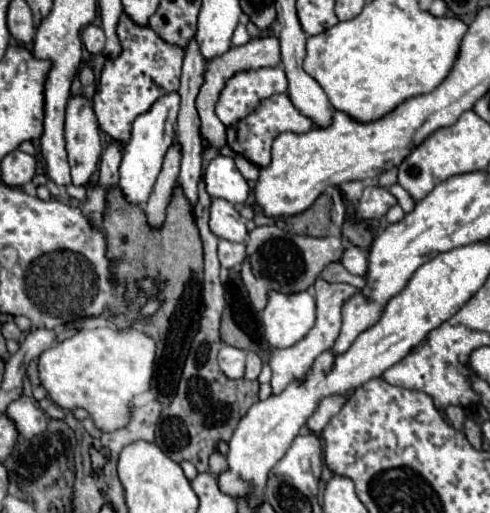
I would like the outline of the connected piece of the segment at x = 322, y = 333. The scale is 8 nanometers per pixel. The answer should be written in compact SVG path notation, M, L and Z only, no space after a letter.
M318 279L316 285L316 307L318 307L318 315L316 315L316 323L312 327L312 331L296 345L288 347L288 349L272 349L272 357L270 357L270 369L272 369L272 395L278 395L282 393L292 381L302 381L308 371L312 369L316 357L322 353L322 351L328 351L332 349L338 333L340 333L340 311L342 311L342 305L344 301L348 301L352 295L358 293L356 287L352 285L346 285L346 283L326 283L324 279Z

